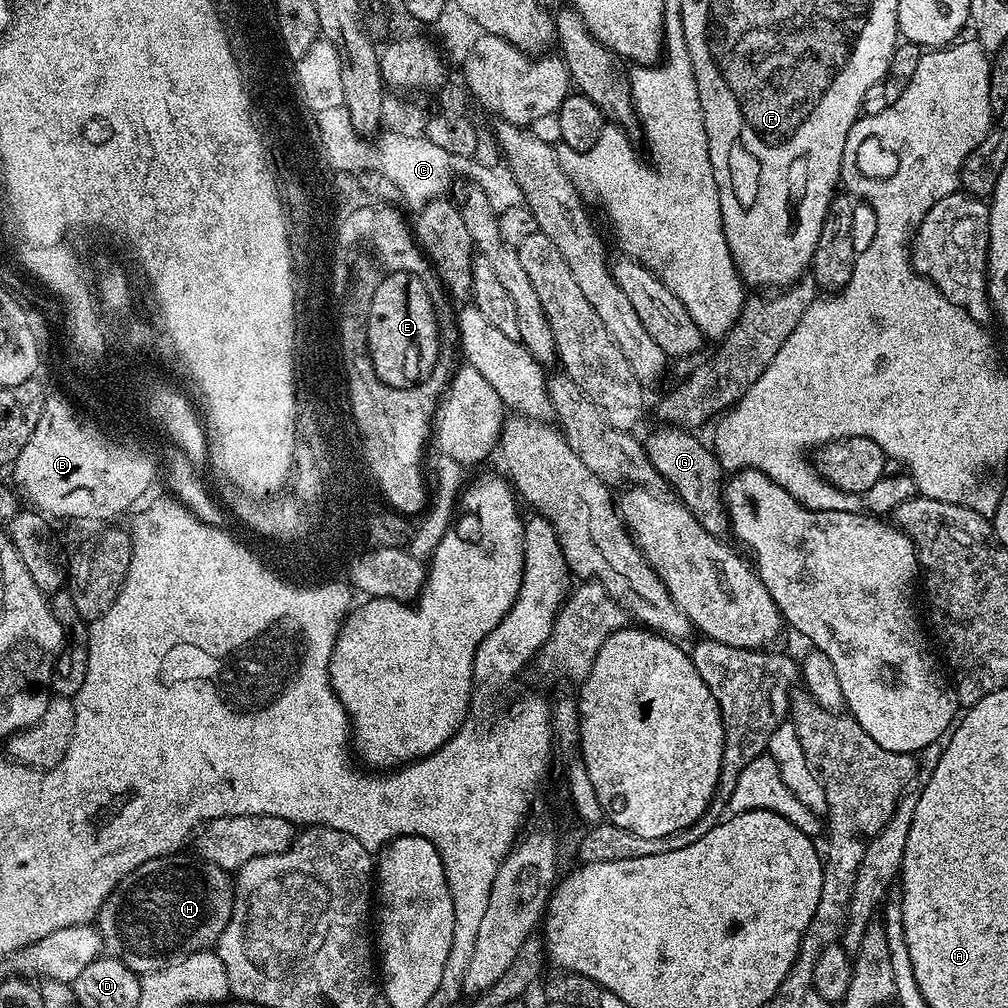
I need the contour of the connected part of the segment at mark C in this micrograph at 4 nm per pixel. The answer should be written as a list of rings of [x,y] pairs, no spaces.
[[[391,130],[383,132],[375,137],[376,160],[380,163],[381,170],[388,175],[389,182],[404,195],[403,203],[419,206],[427,200],[443,197],[447,193],[444,191],[447,190],[448,183],[452,180],[454,157],[446,154],[446,150],[440,149],[439,146],[434,146],[434,142],[425,136],[406,138]]]

